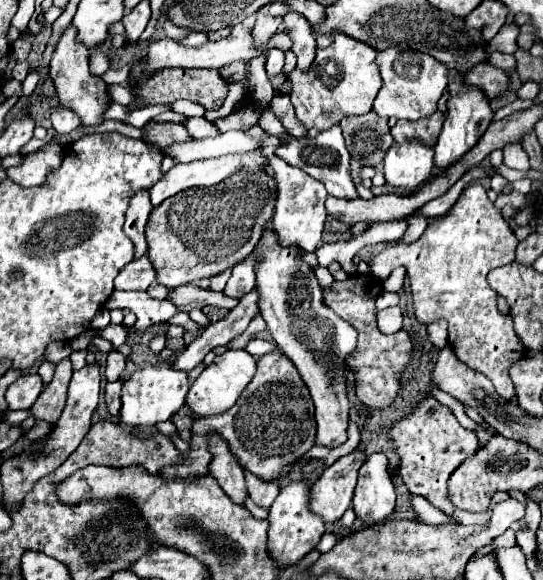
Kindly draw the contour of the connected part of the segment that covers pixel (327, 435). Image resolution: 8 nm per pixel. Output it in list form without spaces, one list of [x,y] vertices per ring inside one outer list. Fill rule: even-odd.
[[[267,227],[255,251],[257,255],[263,255],[263,263],[255,265],[257,289],[261,295],[259,311],[275,343],[293,361],[313,397],[317,443],[327,449],[339,447],[347,441],[349,423],[349,399],[345,387],[349,369],[345,359],[357,345],[357,331],[323,303],[317,277],[311,267],[297,257],[297,247],[279,247],[275,233]]]

